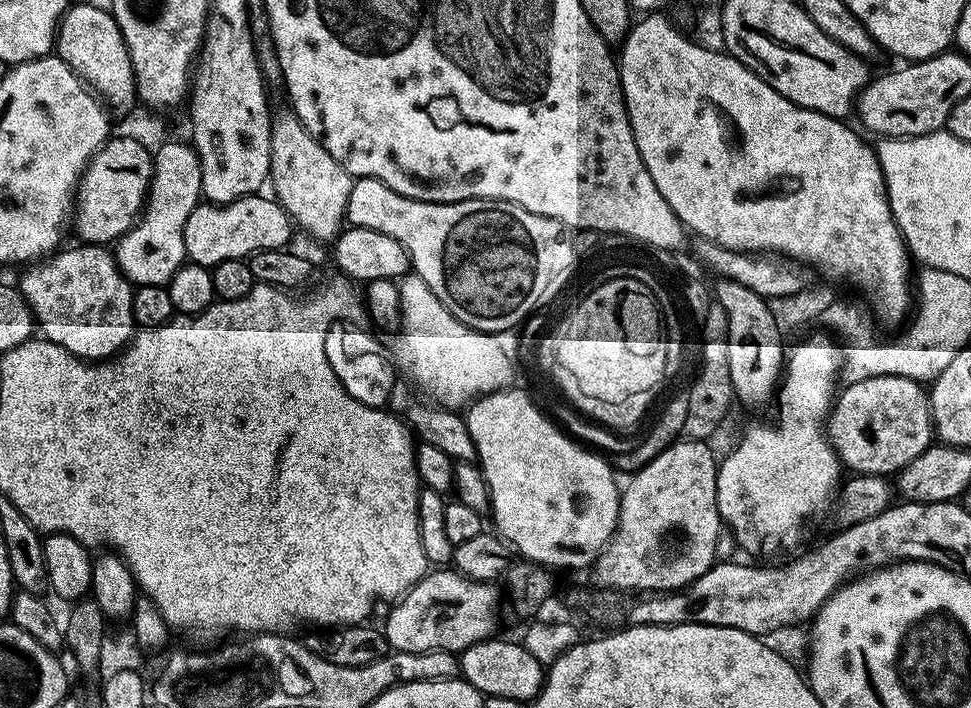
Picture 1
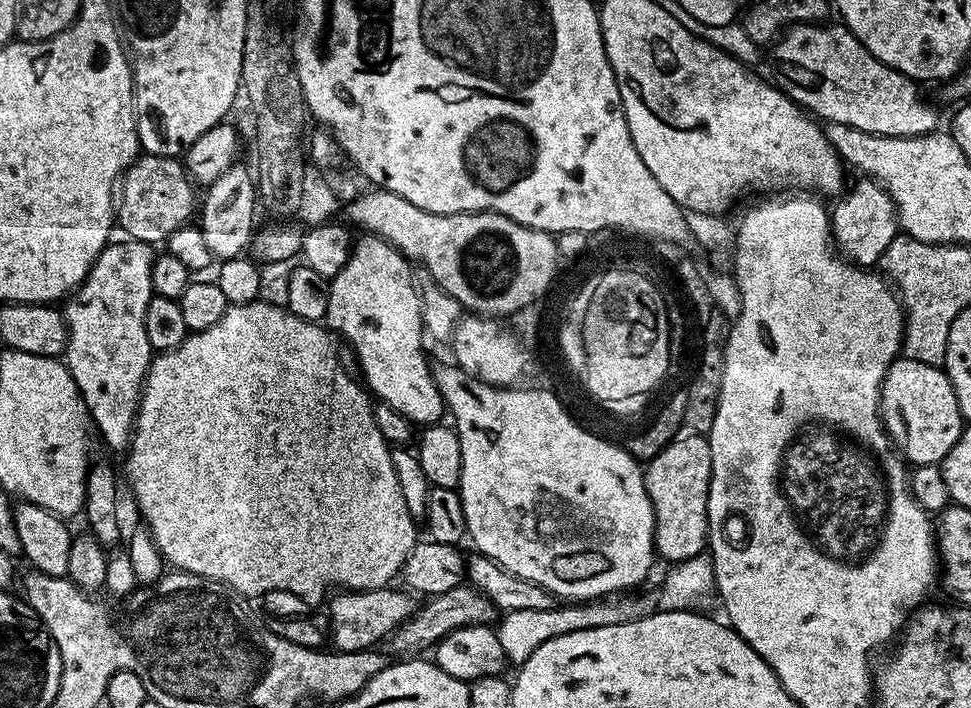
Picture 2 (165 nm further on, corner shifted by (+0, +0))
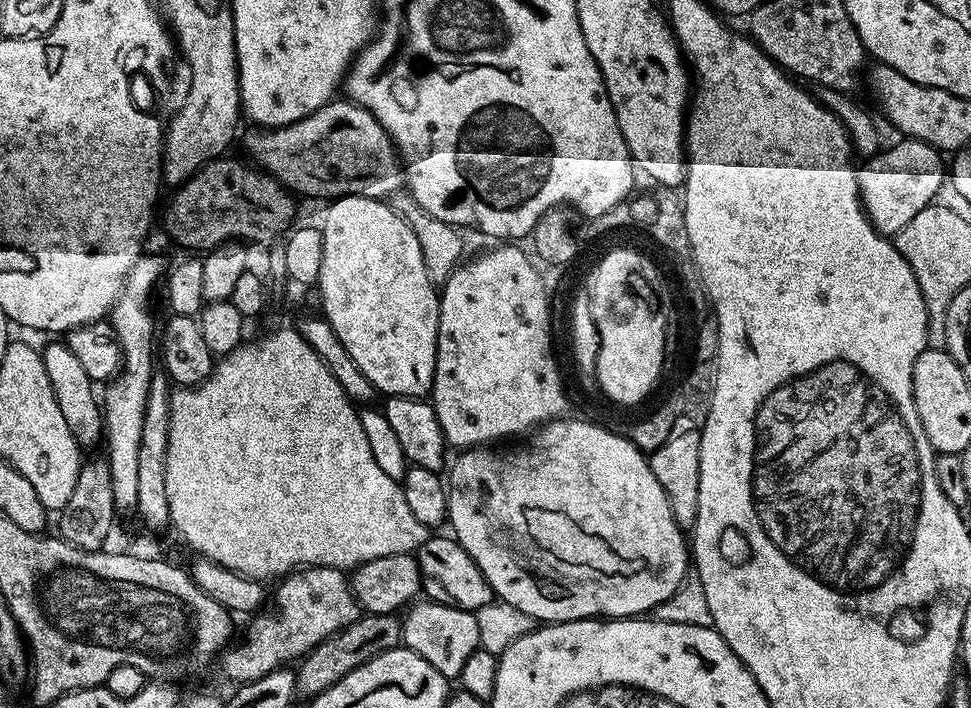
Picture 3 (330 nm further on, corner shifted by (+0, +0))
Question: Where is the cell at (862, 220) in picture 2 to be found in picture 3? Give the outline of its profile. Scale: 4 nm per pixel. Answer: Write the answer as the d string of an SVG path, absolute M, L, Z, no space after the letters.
M907 138L899 141L893 148L885 147L871 159L865 159L859 165L856 177L858 178L858 190L860 201L864 204L864 212L869 222L886 237L894 238L918 214L918 210L927 208L929 204L937 199L940 187L946 184L946 160L937 149L931 148L921 140L909 140Z

